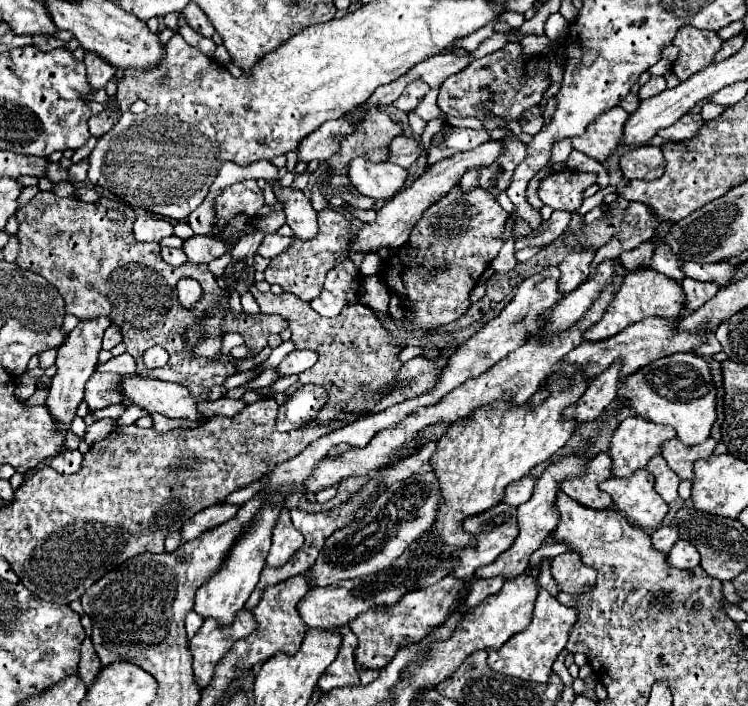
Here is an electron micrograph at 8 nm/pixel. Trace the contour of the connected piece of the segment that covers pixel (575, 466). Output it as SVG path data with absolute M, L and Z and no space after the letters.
M571 455L571 457L565 457L565 459L561 459L561 461L551 463L551 465L545 469L545 473L541 475L541 479L535 483L535 489L533 489L531 499L529 499L527 503L523 503L523 505L517 507L517 523L519 523L519 535L517 535L517 539L513 541L513 545L509 547L509 551L501 553L491 565L477 569L477 573L473 575L475 579L489 579L489 577L513 579L513 577L519 577L521 573L525 573L527 561L529 561L531 553L533 553L535 549L539 549L539 545L543 543L543 539L549 537L549 533L557 527L559 515L557 515L557 511L555 511L555 495L557 495L557 489L561 487L561 481L563 481L565 477L581 475L583 469L585 469L585 463L587 463L587 459L583 459L581 455Z

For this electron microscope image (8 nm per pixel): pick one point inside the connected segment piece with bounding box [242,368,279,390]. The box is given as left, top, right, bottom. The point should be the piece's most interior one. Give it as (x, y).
(268, 377)

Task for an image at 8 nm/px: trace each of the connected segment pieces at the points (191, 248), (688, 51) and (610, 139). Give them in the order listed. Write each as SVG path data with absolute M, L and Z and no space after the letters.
M193 235L191 239L183 241L181 247L187 255L187 261L193 265L201 265L201 263L211 263L215 257L225 253L225 243L221 239L215 237L207 237L207 235Z
M685 25L677 31L673 45L679 49L679 57L673 61L671 71L681 81L685 81L713 61L715 53L723 45L723 39L719 37L719 33L701 31Z
M613 107L605 111L593 125L587 127L587 131L581 137L573 137L573 149L593 157L593 159L607 159L613 149L621 141L621 131L627 121L629 113L623 111L621 107Z

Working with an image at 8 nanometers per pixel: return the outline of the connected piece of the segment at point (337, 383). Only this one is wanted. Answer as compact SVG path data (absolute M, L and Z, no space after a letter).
M251 287L261 313L281 315L291 329L291 341L295 349L311 349L319 355L319 361L299 373L299 383L313 383L323 385L329 399L327 405L317 413L313 423L327 425L329 421L341 421L341 417L359 417L373 409L385 393L399 389L405 383L397 381L397 373L401 369L401 347L393 341L393 335L381 325L379 317L365 305L355 303L347 305L337 317L325 319L307 301L301 301L293 293L261 293L257 287Z

